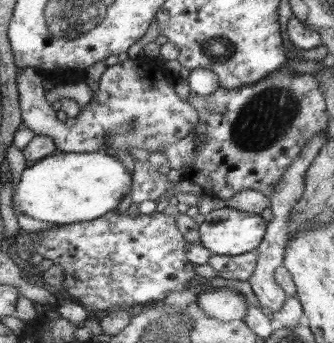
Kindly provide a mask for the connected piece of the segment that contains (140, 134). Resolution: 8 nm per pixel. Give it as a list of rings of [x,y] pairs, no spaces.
[[[142,56],[108,66],[98,77],[98,89],[90,102],[76,117],[65,121],[58,119],[51,103],[46,99],[42,74],[35,67],[24,67],[24,71],[17,76],[23,125],[35,134],[51,137],[55,146],[64,153],[100,153],[105,151],[105,147],[130,153],[131,149],[140,148],[148,154],[160,152],[165,145],[192,135],[201,121],[197,108],[178,97],[172,85],[175,77],[170,77],[168,81],[164,66],[158,59],[148,61],[146,57],[144,73]]]

